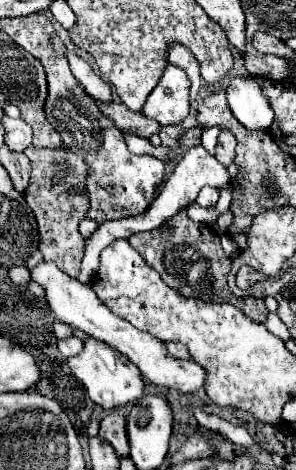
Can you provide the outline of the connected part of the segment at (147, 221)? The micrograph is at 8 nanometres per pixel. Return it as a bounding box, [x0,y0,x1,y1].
[76,145,230,283]

